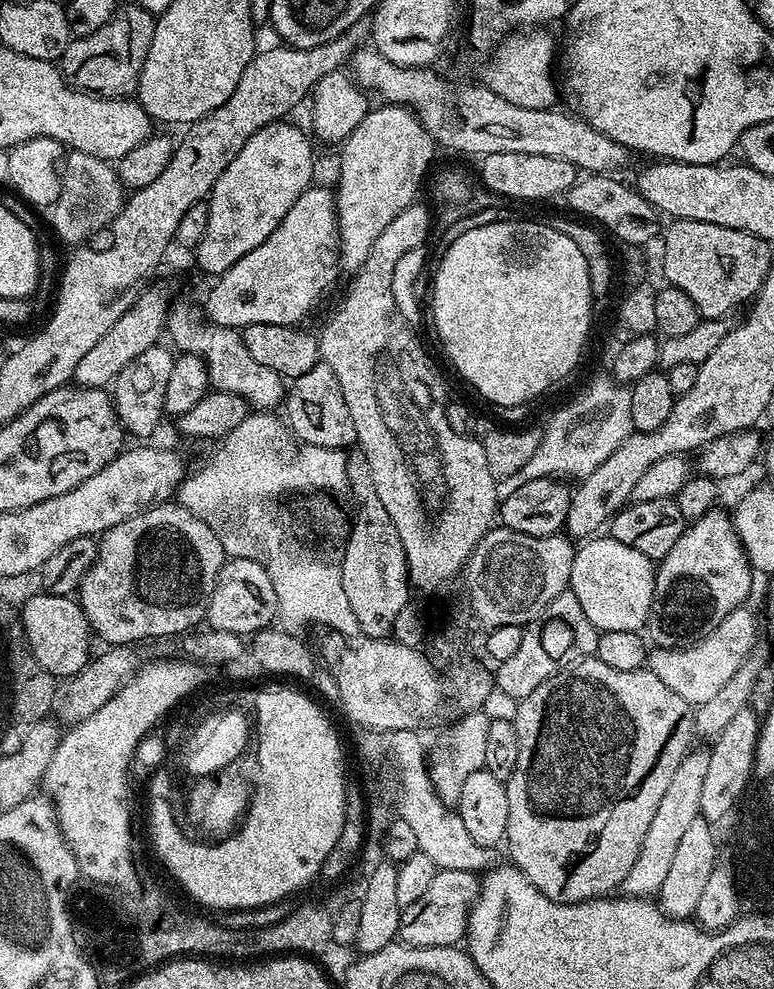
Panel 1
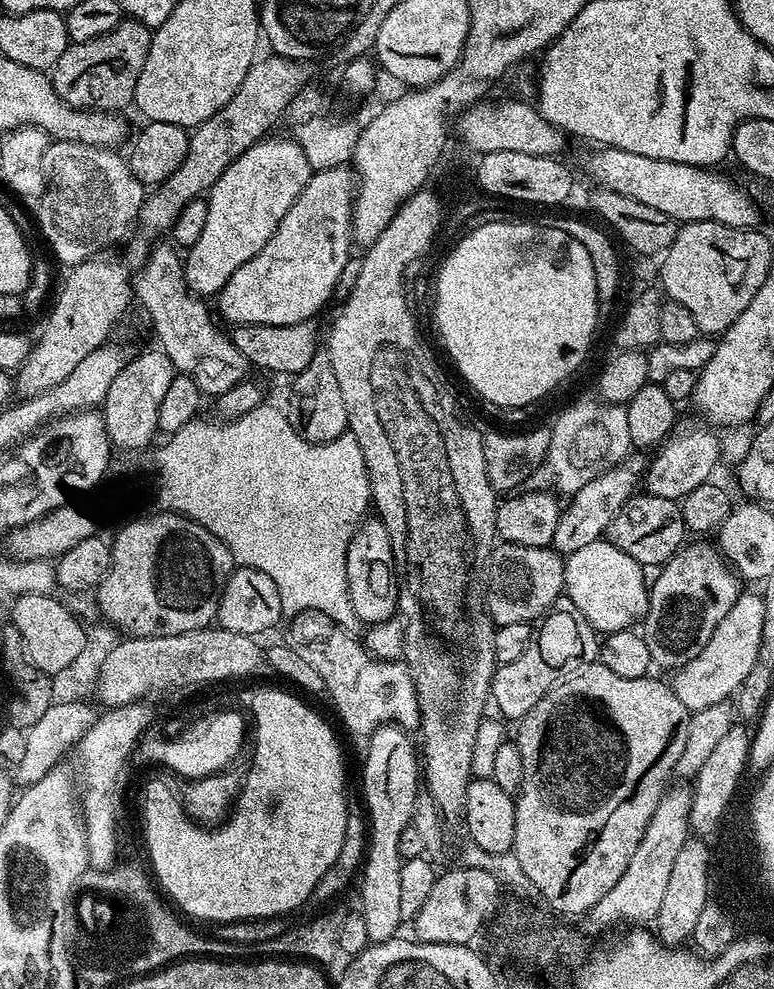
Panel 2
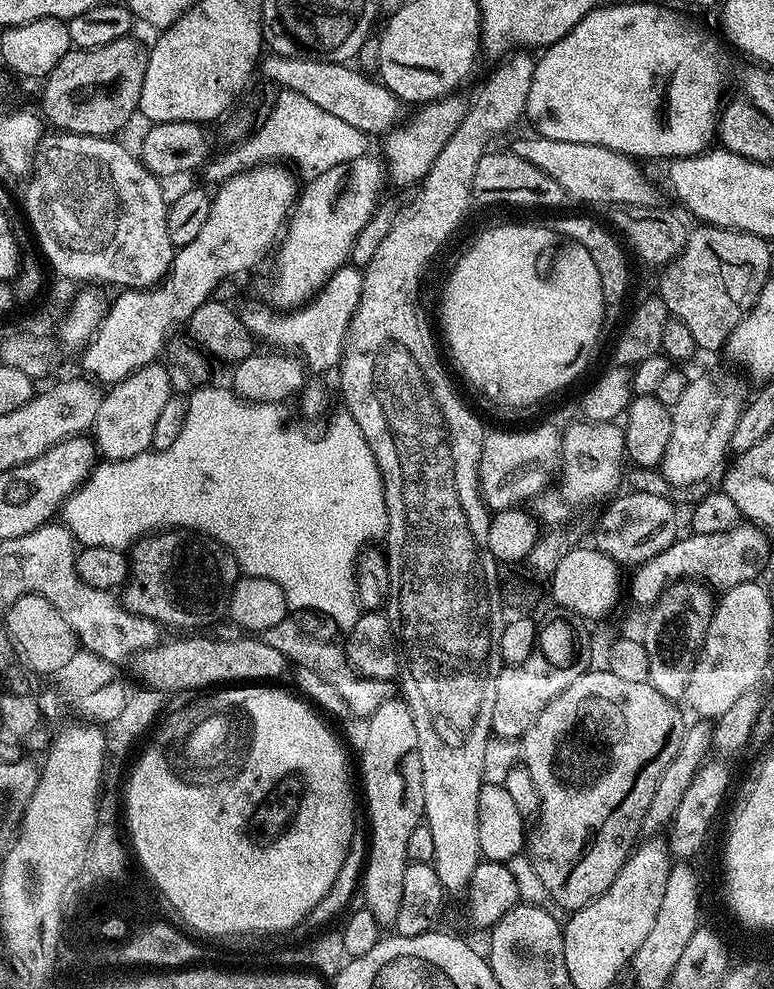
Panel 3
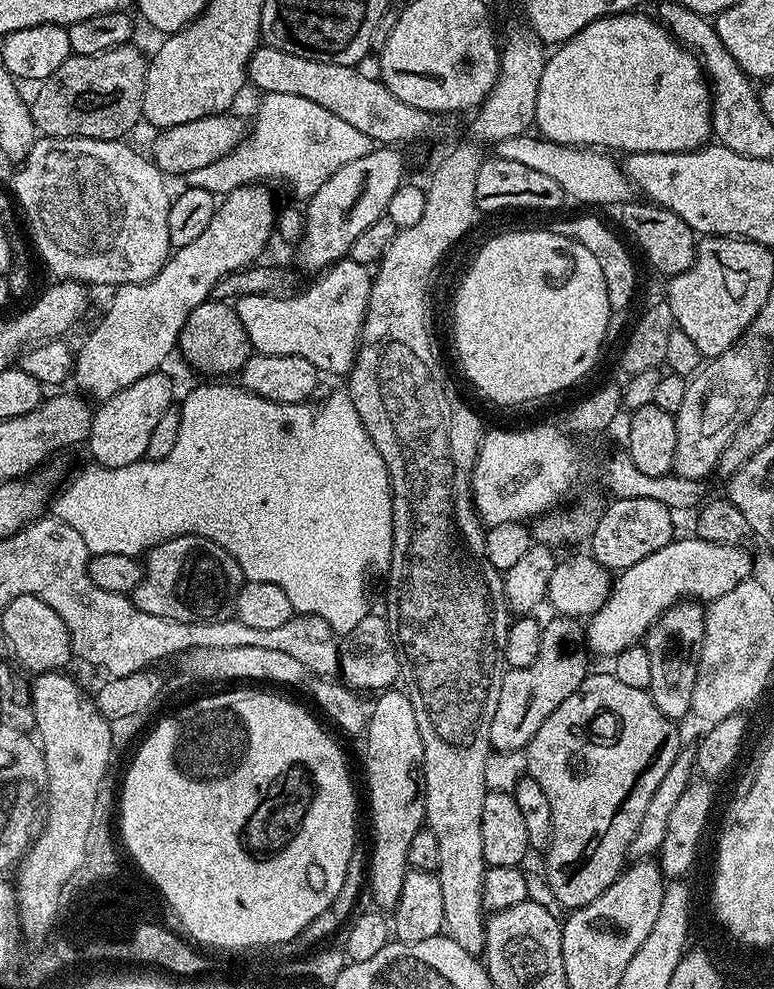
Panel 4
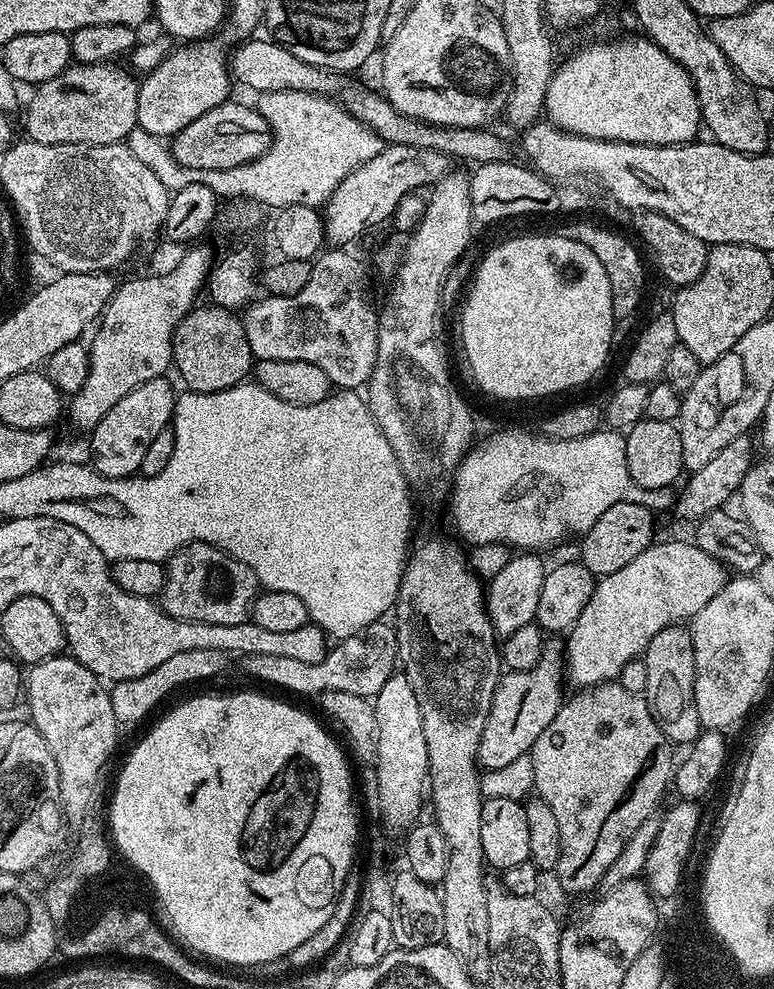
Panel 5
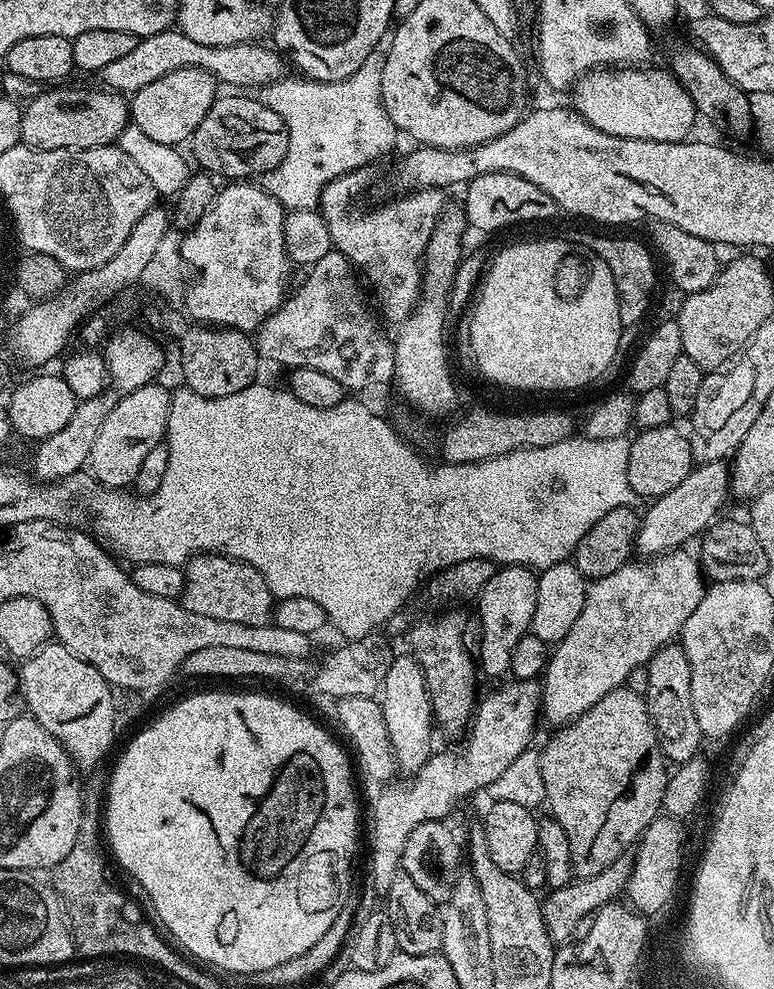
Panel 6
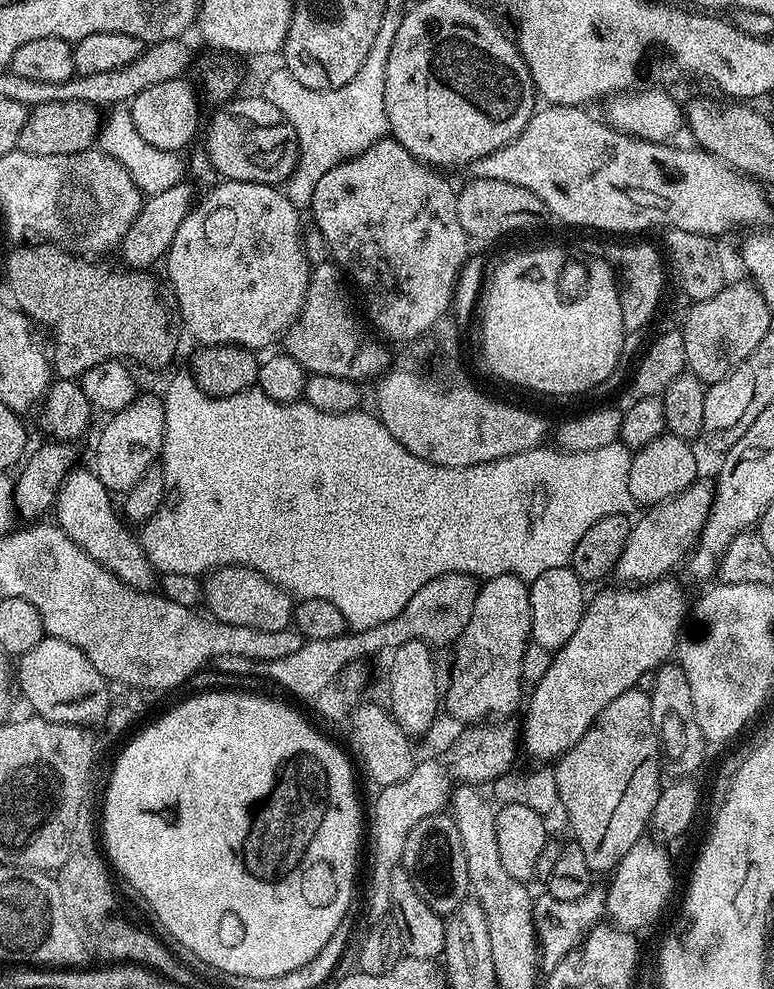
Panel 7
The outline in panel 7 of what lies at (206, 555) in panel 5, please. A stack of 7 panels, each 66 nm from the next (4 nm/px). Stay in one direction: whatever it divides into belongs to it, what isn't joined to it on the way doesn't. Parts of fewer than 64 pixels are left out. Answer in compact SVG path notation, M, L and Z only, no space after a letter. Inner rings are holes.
M242 564L218 568L203 581L203 587L203 603L217 620L234 626L250 626L254 630L282 630L293 623L292 593L267 580L258 570L246 568Z

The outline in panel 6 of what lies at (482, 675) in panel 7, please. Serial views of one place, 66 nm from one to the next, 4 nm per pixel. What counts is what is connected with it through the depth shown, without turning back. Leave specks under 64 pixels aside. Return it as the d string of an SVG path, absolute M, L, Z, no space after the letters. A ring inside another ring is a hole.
M522 566L497 567L493 576L488 579L486 586L478 594L480 600L480 652L478 648L478 668L481 673L484 672L488 676L504 676L509 675L511 669L511 658L514 654L514 646L518 646L518 642L523 636L529 635L532 627L532 619L534 618L534 606L538 602L538 576L531 568L523 568Z

